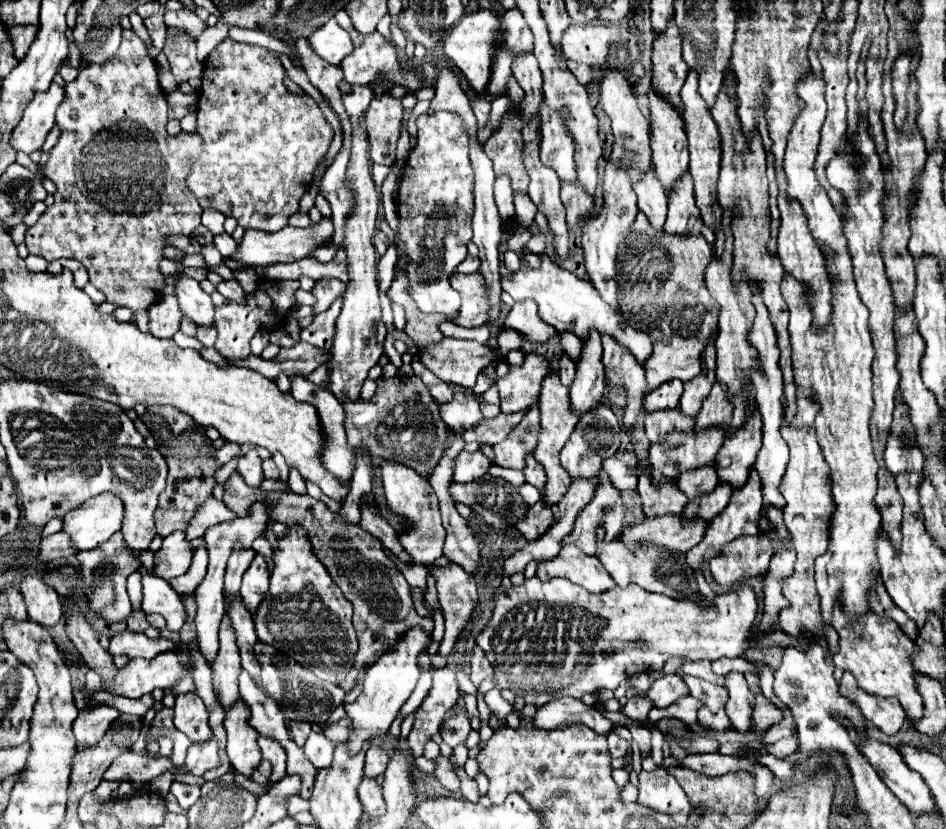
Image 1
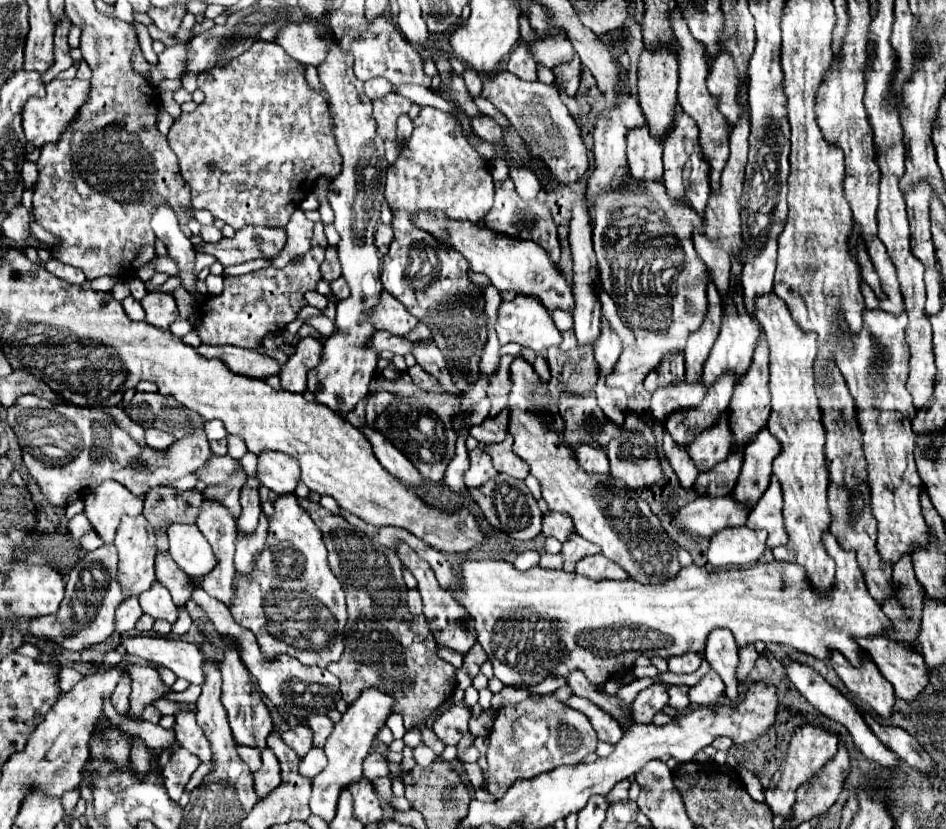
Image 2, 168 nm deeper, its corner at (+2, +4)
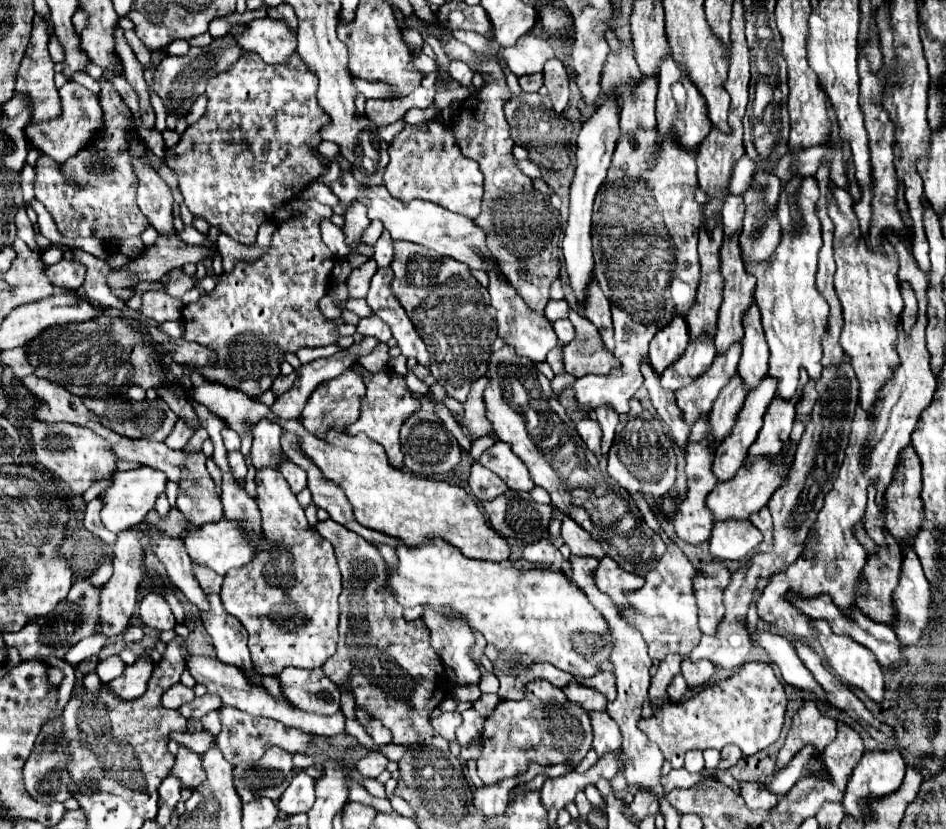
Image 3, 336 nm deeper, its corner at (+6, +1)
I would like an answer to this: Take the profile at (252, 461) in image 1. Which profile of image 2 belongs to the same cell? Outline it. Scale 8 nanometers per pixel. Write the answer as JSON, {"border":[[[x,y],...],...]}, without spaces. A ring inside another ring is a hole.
{"border":[[[262,452],[258,454],[258,478],[260,482],[276,494],[290,494],[296,490],[298,464],[294,458],[286,458],[280,452]]]}

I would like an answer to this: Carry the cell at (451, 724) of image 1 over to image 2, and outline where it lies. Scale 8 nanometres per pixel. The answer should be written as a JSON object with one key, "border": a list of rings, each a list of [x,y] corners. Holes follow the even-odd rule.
{"border":[[[454,704],[448,712],[436,718],[432,730],[444,744],[456,746],[464,734],[468,734],[468,720],[470,712],[462,704]]]}

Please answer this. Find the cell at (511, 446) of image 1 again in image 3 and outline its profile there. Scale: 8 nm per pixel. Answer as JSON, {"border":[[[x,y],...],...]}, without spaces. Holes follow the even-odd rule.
{"border":[[[498,441],[490,449],[486,449],[480,457],[480,463],[494,471],[510,489],[514,491],[530,491],[534,487],[526,465],[514,455],[508,443]]]}

